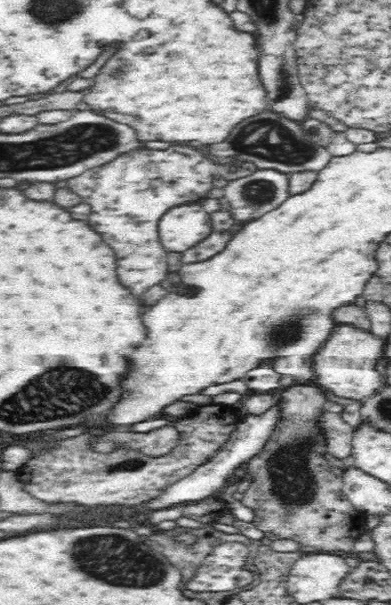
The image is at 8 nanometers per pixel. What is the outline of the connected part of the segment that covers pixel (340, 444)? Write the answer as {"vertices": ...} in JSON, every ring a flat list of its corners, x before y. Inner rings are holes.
{"vertices":[[329,411,320,416,320,427,325,433,329,454,348,463,352,453,354,428,343,421,342,415]]}

